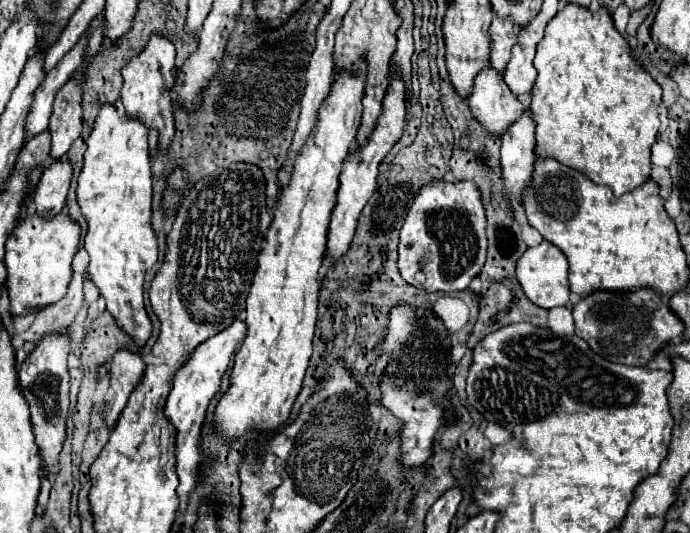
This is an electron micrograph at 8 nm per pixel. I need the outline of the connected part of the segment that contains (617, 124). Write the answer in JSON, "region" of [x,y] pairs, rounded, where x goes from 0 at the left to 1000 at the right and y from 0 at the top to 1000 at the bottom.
{"region":[[[816,9],[807,28],[796,39],[790,69],[778,84],[775,103],[778,148],[770,171],[770,212],[758,212],[732,250],[726,272],[726,310],[732,340],[732,373],[743,362],[755,370],[758,351],[770,336],[775,287],[784,295],[804,295],[807,302],[845,321],[859,343],[880,347],[891,370],[917,358],[941,336],[943,325],[943,272],[955,250],[955,201],[958,201],[958,159],[946,141],[920,111],[909,73],[891,54],[891,43],[877,17],[857,21],[842,9]]]}

